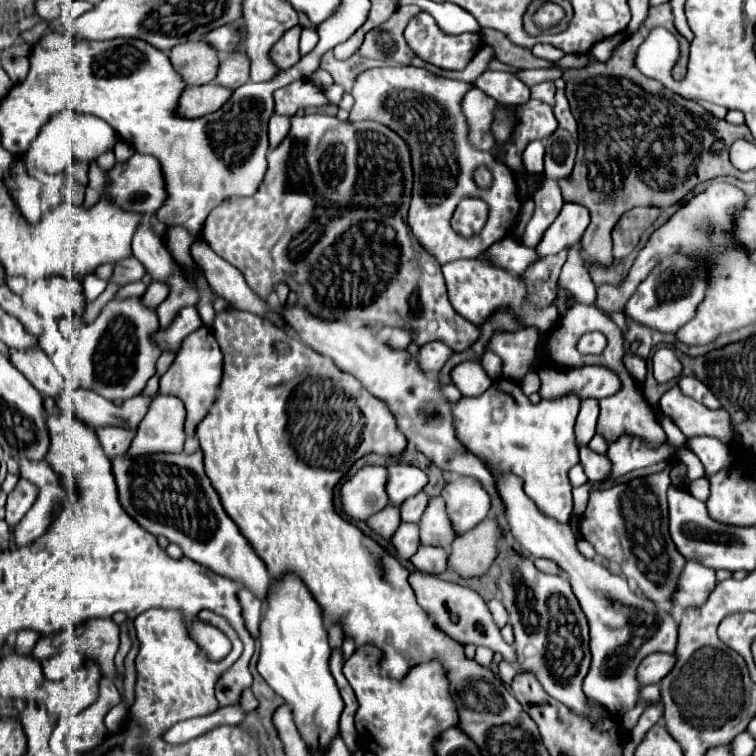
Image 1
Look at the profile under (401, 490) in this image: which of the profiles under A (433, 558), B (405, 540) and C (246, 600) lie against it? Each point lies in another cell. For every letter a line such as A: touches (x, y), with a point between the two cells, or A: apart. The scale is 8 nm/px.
A: apart
B: apart
C: apart

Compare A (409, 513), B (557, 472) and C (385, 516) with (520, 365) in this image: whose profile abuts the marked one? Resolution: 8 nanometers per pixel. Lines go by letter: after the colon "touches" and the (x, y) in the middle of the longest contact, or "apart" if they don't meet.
A: apart
B: touches (511, 380)
C: apart

